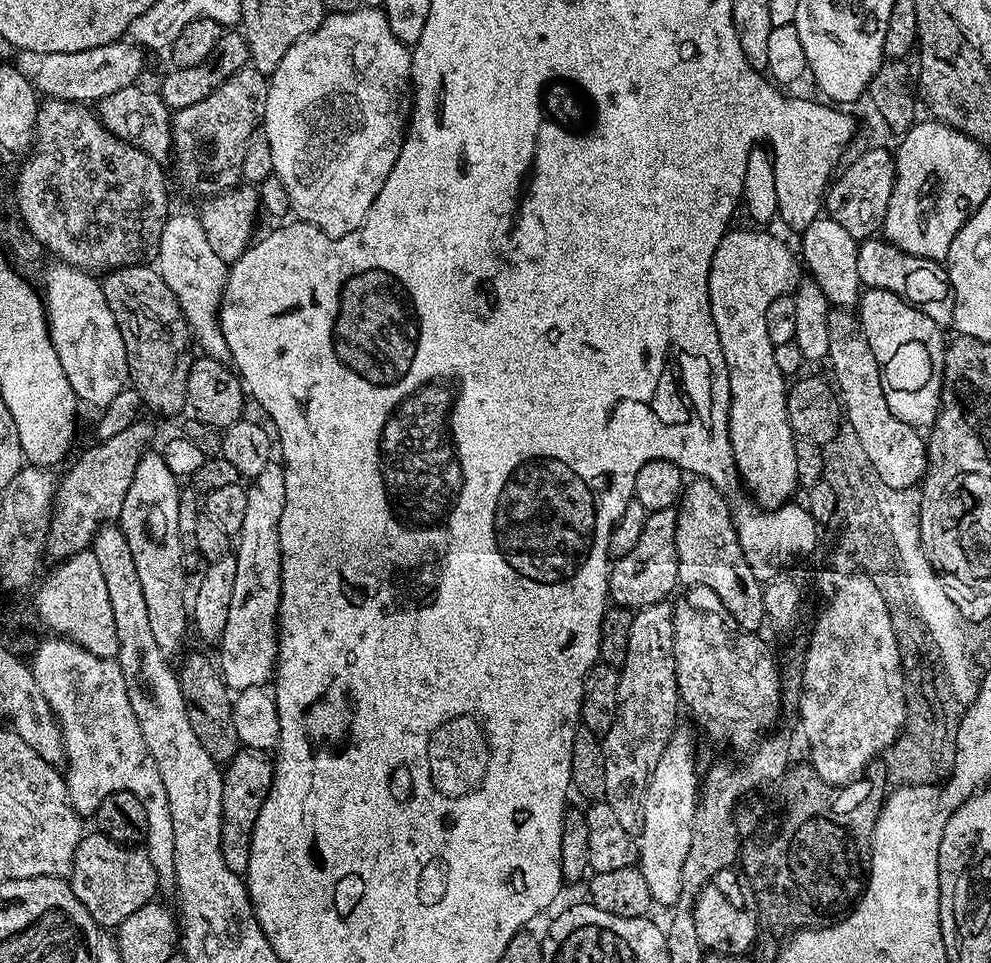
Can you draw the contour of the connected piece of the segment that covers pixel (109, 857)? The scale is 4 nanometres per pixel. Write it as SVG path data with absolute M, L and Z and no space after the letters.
M92 830L89 836L88 833L81 835L78 850L74 850L70 883L74 890L74 898L78 898L78 902L82 902L82 906L86 906L90 918L94 918L94 922L98 926L112 930L123 920L130 918L130 914L134 914L134 910L142 910L142 906L151 904L157 899L160 875L154 870L148 853L143 847L119 844L111 840L109 836L103 836L99 830Z

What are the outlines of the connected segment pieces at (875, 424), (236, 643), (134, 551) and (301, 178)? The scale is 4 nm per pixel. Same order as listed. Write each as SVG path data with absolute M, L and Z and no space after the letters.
M833 307L829 314L830 346L827 363L832 363L832 372L836 375L835 387L842 397L842 412L847 427L862 442L870 466L886 482L886 486L895 488L915 488L925 479L926 440L917 429L890 414L886 406L886 394L882 394L882 378L874 350L866 342L860 331L859 319L847 308Z
M265 463L256 473L252 484L247 485L246 514L234 544L234 594L230 594L226 630L222 630L218 641L220 674L224 677L224 685L236 692L267 685L276 670L282 570L280 523L282 510L286 510L286 478L279 463Z
M159 451L145 452L138 462L138 470L134 470L134 482L130 482L130 491L126 494L126 502L122 502L118 521L122 534L126 534L134 566L138 569L138 582L142 582L150 631L154 633L154 642L158 642L158 650L162 650L167 658L179 657L185 651L184 639L188 632L190 636L190 608L186 596L184 600L186 573L180 564L182 542L178 542L180 484Z
M361 6L352 12L333 12L325 15L318 30L314 30L308 36L303 36L297 44L290 46L290 50L286 50L282 62L278 62L276 69L270 73L262 127L266 132L266 137L270 140L273 173L281 180L289 194L291 211L295 215L300 215L297 217L303 223L312 224L333 238L350 234L362 226L370 206L374 206L374 198L378 198L378 190L382 190L382 182L390 178L390 170L394 170L394 162L398 162L398 154L402 150L404 133L410 119L413 95L412 54L409 45L394 36L388 17L379 7Z

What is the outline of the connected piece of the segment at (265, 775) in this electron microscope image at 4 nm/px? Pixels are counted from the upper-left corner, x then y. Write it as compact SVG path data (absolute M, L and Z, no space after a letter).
M241 746L232 760L227 761L223 769L222 782L222 838L220 849L222 858L234 874L243 877L250 862L250 842L254 834L254 822L258 822L258 814L262 810L262 802L266 802L268 792L272 788L274 760L268 752L257 748Z

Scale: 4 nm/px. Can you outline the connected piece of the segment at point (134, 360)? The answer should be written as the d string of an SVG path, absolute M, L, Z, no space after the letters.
M148 264L116 268L101 279L101 284L107 305L122 333L122 342L125 343L129 383L139 395L141 403L162 416L183 413L187 409L186 381L194 353L190 348L191 332L174 292L161 278L160 272Z

